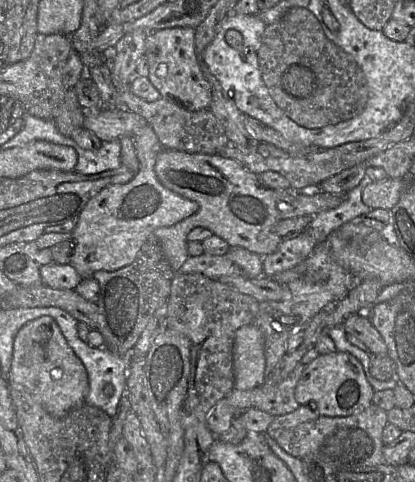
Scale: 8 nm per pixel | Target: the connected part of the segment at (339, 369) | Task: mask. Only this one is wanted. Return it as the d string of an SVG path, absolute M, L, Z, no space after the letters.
M335 351L317 355L305 365L296 385L294 397L300 405L328 417L343 417L359 413L372 401L375 390L368 382L361 362L352 354Z

